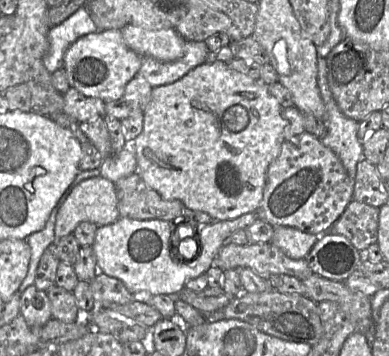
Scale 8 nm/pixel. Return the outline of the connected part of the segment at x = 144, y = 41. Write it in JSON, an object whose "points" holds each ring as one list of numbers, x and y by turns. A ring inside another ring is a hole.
{"points":[[127,25,121,32,125,44,142,57,173,62,184,54,186,40,174,28,147,30,139,26]]}

